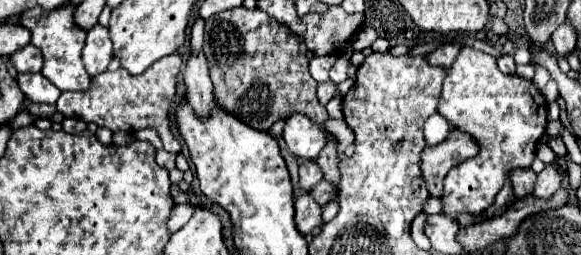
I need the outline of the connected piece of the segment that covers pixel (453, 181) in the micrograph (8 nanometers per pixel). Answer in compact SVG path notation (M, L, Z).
M464 45L456 57L456 61L452 63L452 67L446 73L444 79L444 87L442 87L442 95L440 95L440 103L438 103L438 113L458 131L468 133L480 147L478 155L456 165L444 179L444 193L442 193L442 207L444 207L444 215L448 215L450 219L458 219L458 215L468 213L468 215L480 215L484 213L496 199L498 191L502 189L506 175L512 169L518 167L530 167L532 161L536 159L536 145L540 141L540 137L546 131L546 115L548 115L548 105L546 99L542 97L540 89L534 87L532 81L526 81L518 75L504 75L498 65L496 65L496 57L482 53L478 49L472 49L470 45Z

